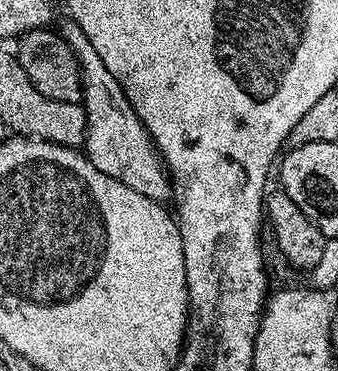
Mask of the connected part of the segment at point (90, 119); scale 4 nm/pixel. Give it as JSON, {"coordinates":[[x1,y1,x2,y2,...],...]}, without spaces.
{"coordinates":[[62,18,59,34,61,39,75,53,77,64,81,70,81,101,85,109,86,131,83,150,89,160,107,177,115,177,115,181,123,181,137,193,143,193,148,199,168,200,171,195,171,180,168,170,161,162,161,155,153,146,147,129,141,118,135,113,131,101,123,93,119,81,111,77,107,65,103,65,103,57,95,53,91,41,87,41,87,33,79,29,79,25,71,18]]}

